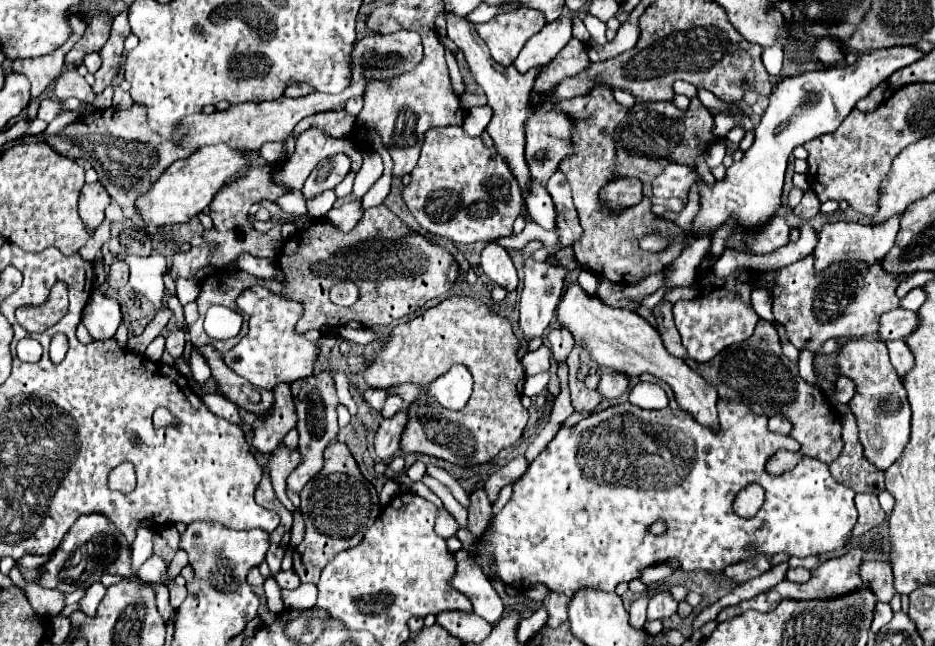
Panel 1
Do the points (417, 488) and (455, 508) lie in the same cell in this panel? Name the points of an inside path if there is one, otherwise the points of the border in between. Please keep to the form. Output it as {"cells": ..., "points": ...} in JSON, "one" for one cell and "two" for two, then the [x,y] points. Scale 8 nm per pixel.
{"cells":"two","points":[[422,481],[423,484],[425,484],[425,486],[429,488],[429,490],[433,491],[442,500],[443,506],[445,506],[445,508]]}

